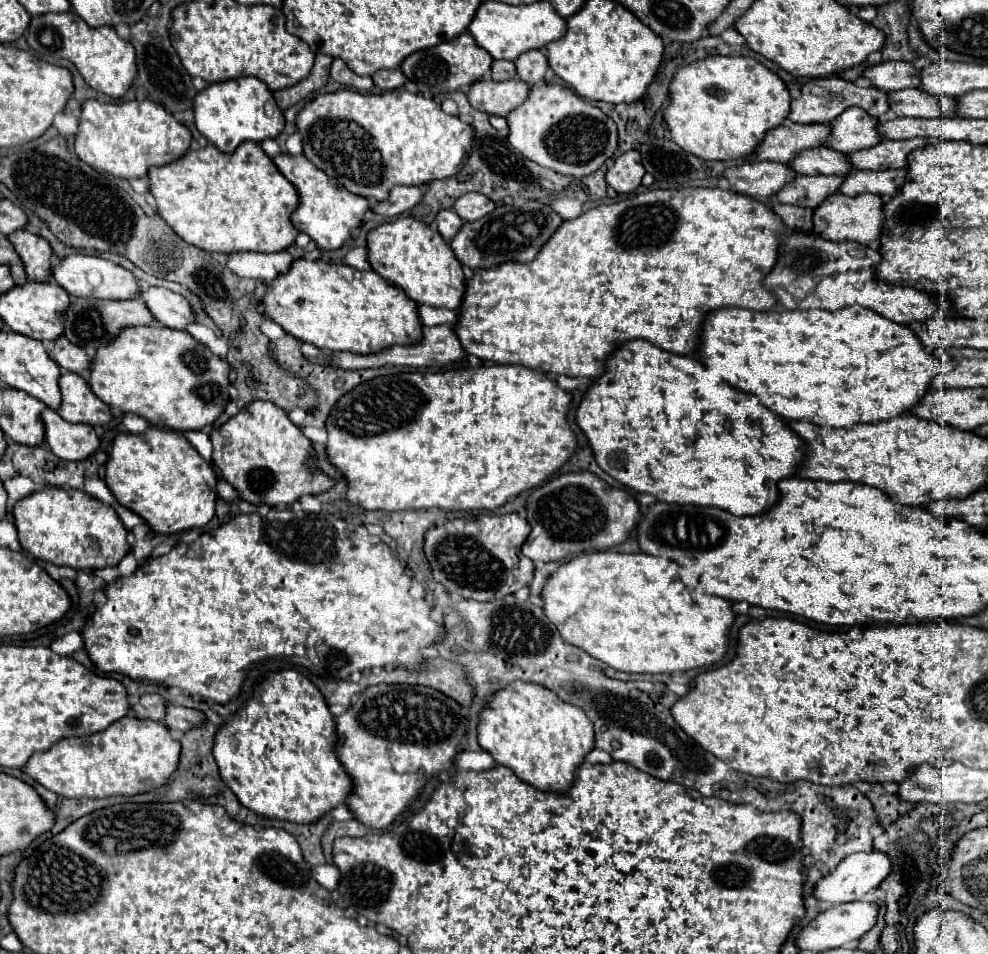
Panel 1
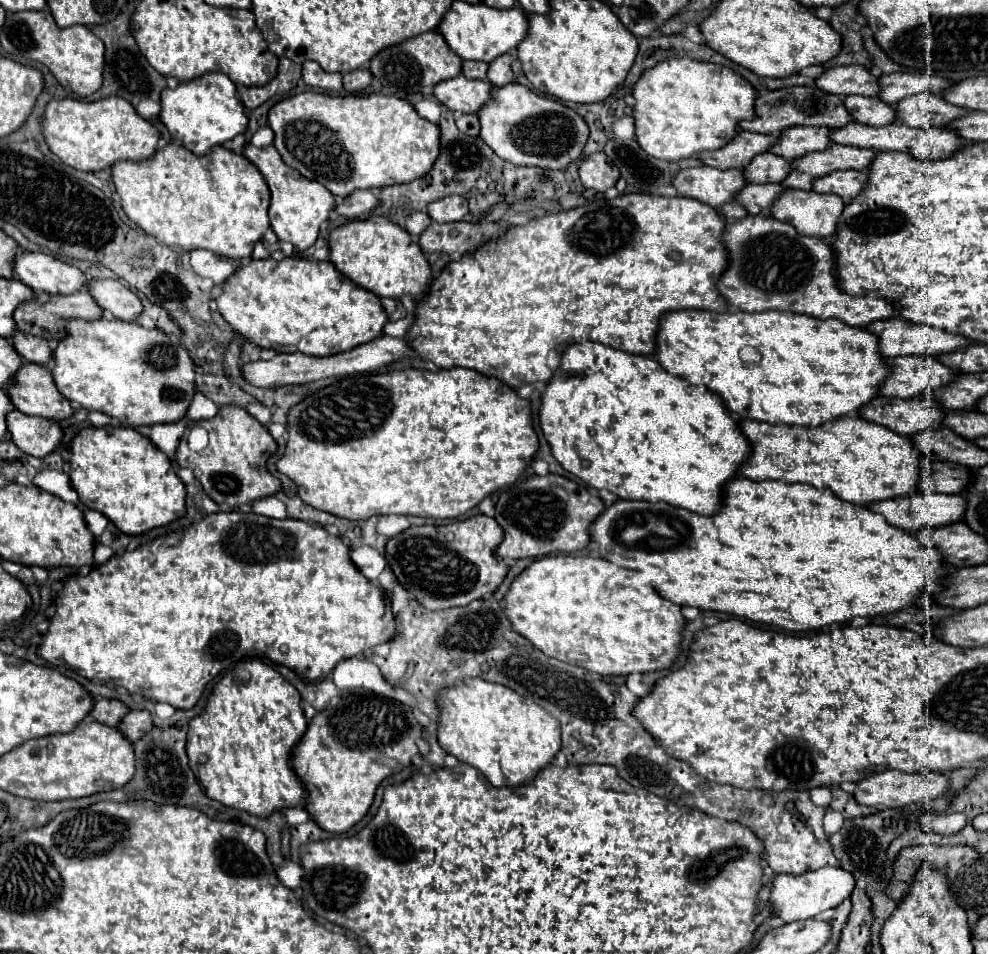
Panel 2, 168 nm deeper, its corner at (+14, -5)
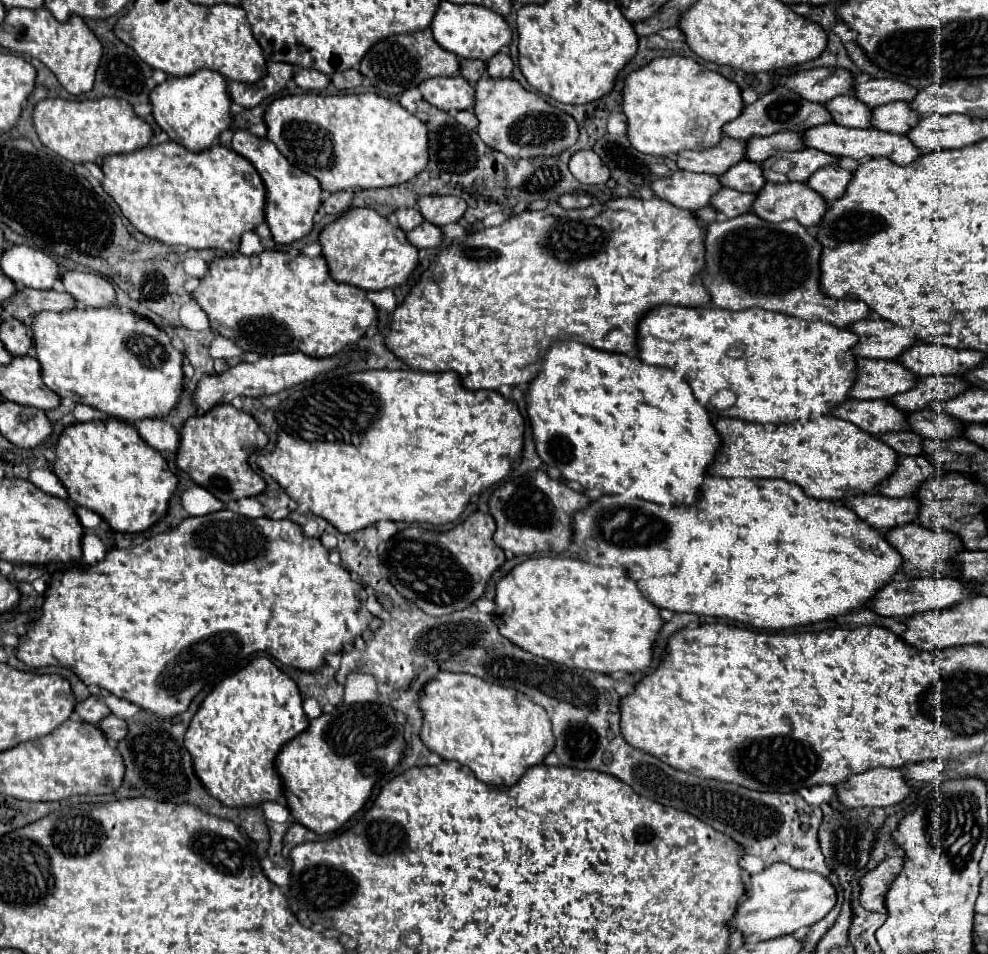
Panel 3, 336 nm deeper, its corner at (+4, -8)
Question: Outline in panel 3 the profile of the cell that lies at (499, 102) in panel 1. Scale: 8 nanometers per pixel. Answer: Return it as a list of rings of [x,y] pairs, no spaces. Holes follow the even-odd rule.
[[[460,74],[424,80],[418,84],[418,90],[428,104],[448,112],[468,110],[474,104],[474,88]]]

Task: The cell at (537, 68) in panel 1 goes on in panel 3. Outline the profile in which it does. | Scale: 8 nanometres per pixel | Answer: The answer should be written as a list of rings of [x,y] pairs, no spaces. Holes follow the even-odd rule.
[[[508,50],[498,52],[498,56],[492,56],[490,60],[486,60],[486,72],[490,78],[508,78],[512,74],[512,60],[508,56]]]

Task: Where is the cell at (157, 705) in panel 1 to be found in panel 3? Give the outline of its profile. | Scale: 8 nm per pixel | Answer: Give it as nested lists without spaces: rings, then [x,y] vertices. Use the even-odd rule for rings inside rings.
[[[94,696],[78,702],[74,712],[76,712],[84,722],[88,722],[88,724],[98,724],[104,716],[110,714],[110,710],[108,710],[108,706],[102,702],[102,698],[94,698]]]

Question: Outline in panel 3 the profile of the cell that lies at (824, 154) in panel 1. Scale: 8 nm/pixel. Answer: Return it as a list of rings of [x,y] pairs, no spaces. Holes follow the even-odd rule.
[[[746,160],[734,164],[734,168],[726,170],[718,178],[722,180],[722,186],[738,190],[738,192],[750,192],[750,194],[756,194],[758,188],[766,184],[766,180],[762,178],[762,168]]]

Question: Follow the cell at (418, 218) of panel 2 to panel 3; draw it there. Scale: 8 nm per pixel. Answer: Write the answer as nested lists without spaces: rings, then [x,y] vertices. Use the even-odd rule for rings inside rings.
[[[398,208],[398,212],[394,212],[394,216],[396,216],[396,222],[398,222],[398,228],[402,228],[404,232],[420,226],[422,220],[424,220],[422,214],[414,208],[404,208],[404,210]]]

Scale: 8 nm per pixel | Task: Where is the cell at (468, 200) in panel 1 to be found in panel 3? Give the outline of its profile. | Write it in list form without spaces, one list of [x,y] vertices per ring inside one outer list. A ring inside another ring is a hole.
[[[422,196],[418,200],[420,214],[432,224],[458,222],[466,212],[466,202],[456,196]]]

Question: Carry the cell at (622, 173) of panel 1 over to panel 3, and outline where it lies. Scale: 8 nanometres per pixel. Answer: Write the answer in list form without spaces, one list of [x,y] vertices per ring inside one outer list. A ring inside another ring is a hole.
[[[578,150],[570,156],[568,164],[572,176],[586,186],[596,186],[596,184],[606,184],[610,180],[610,170],[602,164],[600,156],[594,154],[592,150]]]

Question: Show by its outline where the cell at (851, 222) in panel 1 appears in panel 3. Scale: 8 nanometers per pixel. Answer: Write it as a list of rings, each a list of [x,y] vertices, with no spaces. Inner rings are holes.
[[[766,182],[752,202],[752,212],[766,222],[784,222],[794,218],[802,226],[818,224],[826,208],[826,200],[802,182]]]

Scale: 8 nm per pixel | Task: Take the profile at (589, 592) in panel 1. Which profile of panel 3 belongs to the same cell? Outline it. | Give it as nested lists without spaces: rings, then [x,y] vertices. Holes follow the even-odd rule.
[[[540,556],[524,560],[496,582],[494,604],[496,612],[492,616],[498,624],[498,632],[512,644],[550,662],[600,674],[640,672],[648,668],[652,662],[654,638],[664,624],[660,618],[660,608],[642,596],[636,582],[628,578],[626,570],[592,566],[576,558]]]

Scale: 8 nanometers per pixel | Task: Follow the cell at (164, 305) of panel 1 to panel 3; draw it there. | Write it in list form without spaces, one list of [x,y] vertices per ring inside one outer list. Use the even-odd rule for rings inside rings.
[[[62,272],[64,290],[84,308],[102,308],[116,304],[112,284],[92,272]]]

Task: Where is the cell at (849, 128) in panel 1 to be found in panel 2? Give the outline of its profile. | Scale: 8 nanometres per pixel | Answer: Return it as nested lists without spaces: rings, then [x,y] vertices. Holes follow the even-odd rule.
[[[792,127],[784,129],[780,135],[780,143],[772,147],[772,153],[782,155],[786,159],[800,159],[812,151],[824,151],[832,147],[830,141],[832,129],[828,127]]]

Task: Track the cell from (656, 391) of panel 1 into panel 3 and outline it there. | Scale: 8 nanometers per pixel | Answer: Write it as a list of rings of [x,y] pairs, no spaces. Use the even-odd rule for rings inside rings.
[[[576,340],[558,342],[558,344],[550,346],[546,356],[542,358],[542,370],[528,384],[528,390],[526,390],[526,414],[528,414],[528,420],[530,420],[532,438],[534,438],[534,444],[536,444],[536,454],[540,456],[540,460],[546,466],[558,468],[560,474],[566,480],[578,482],[582,488],[600,486],[604,494],[622,496],[626,494],[626,498],[640,498],[640,500],[656,502],[656,504],[662,504],[662,506],[694,502],[694,498],[698,494],[698,484],[700,484],[702,476],[706,474],[706,468],[712,464],[714,452],[718,452],[718,444],[720,444],[720,436],[718,436],[718,432],[714,432],[714,426],[712,426],[712,420],[710,420],[706,408],[694,398],[692,386],[688,386],[688,382],[684,378],[670,372],[670,368],[648,366],[648,364],[640,362],[636,356],[594,350],[594,348],[590,348],[586,344],[580,344]]]

